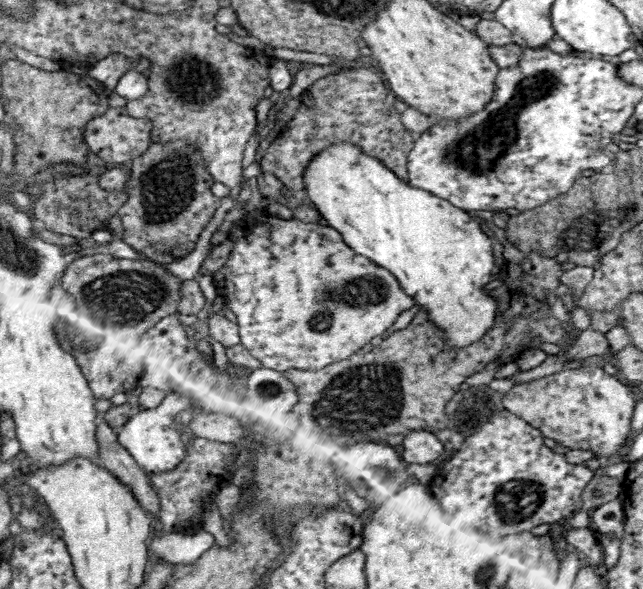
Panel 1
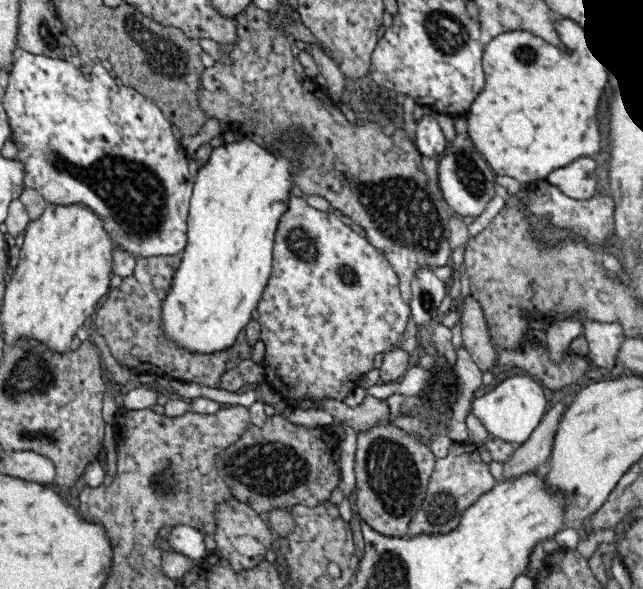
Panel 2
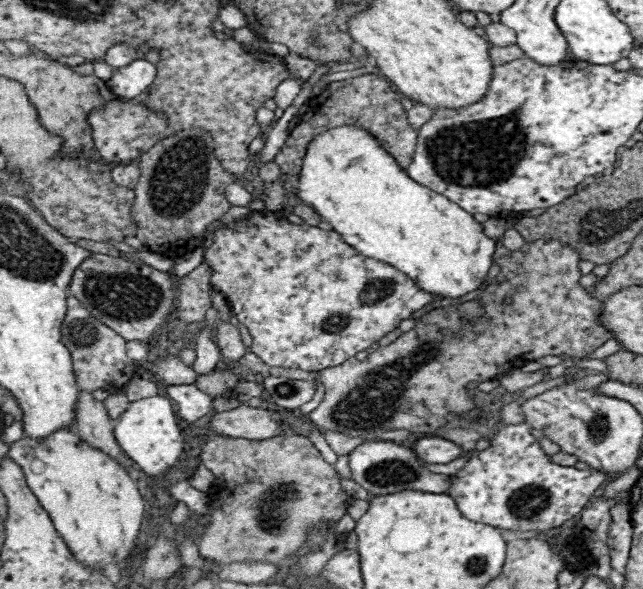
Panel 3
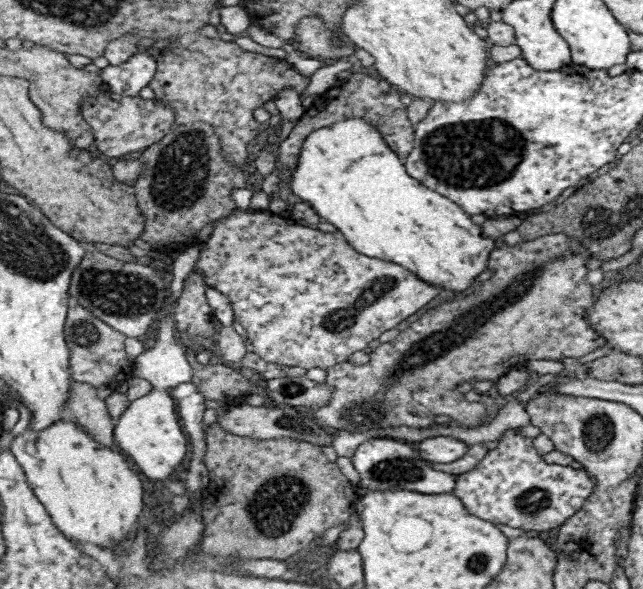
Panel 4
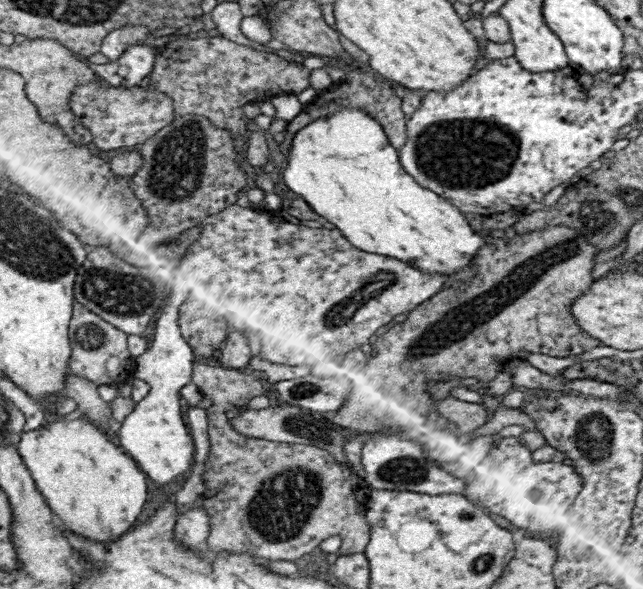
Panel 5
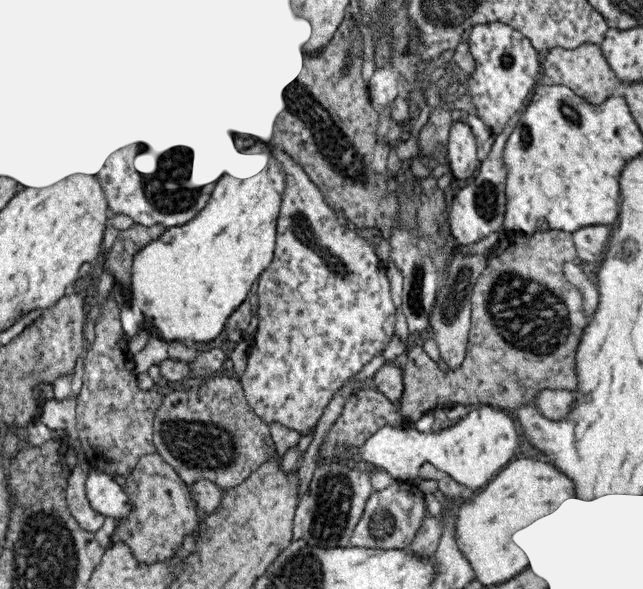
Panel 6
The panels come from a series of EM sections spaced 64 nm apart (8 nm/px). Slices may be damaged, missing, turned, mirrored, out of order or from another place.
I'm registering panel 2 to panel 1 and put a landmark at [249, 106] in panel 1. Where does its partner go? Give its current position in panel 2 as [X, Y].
[170, 421]

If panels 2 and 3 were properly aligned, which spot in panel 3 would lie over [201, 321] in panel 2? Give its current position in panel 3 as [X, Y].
[338, 172]

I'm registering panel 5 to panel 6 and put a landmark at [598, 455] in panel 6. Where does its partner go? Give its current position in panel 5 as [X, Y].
[141, 559]

